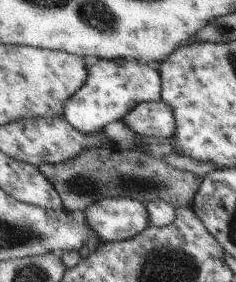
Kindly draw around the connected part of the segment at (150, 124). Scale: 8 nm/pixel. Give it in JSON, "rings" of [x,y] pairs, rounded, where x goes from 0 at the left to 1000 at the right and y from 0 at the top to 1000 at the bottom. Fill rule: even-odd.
{"rings":[[[686,355],[581,369],[517,411],[513,433],[589,486],[725,486],[746,461],[733,401]]]}

